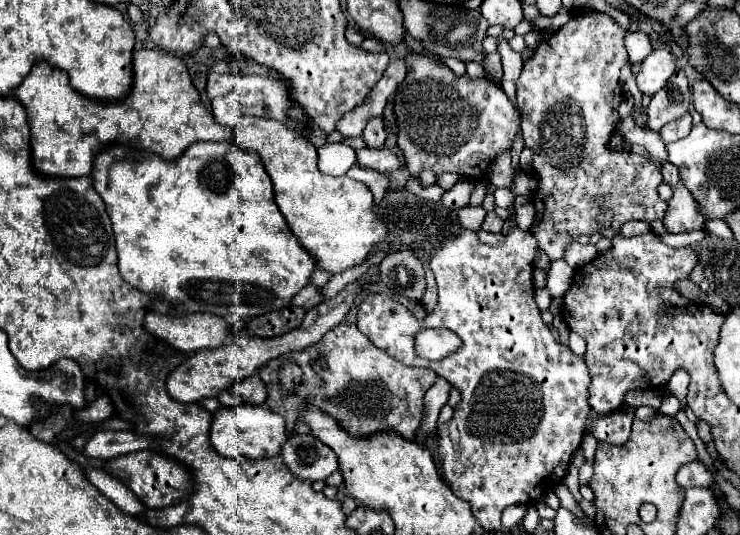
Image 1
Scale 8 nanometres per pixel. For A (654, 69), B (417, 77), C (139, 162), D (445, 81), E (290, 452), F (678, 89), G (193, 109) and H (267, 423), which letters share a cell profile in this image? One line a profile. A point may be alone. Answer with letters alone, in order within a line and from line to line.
A
B D
C
E
F
G
H

